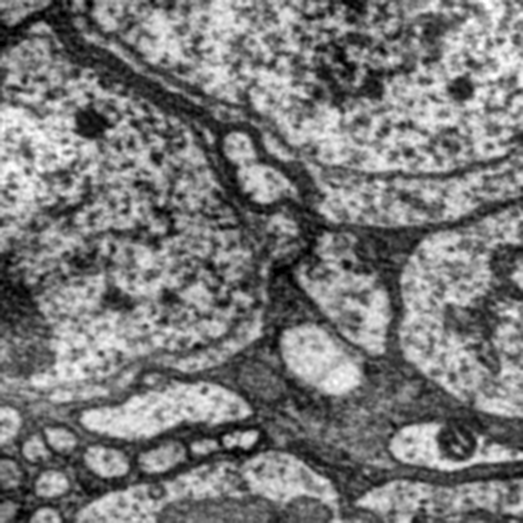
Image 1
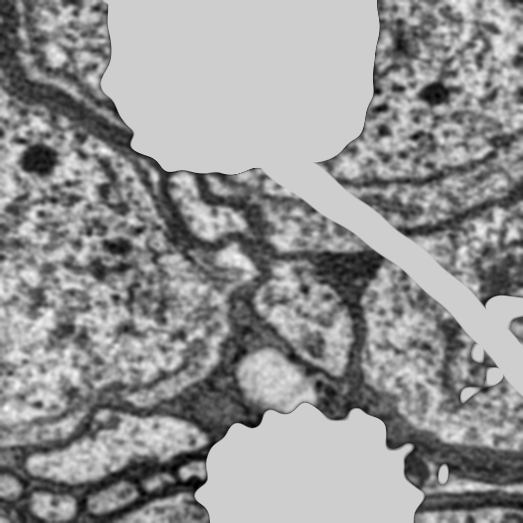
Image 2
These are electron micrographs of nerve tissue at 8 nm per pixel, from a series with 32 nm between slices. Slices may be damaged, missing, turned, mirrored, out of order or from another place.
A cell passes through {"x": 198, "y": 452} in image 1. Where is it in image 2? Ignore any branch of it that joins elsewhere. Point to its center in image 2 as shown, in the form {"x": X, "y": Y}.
{"x": 153, "y": 483}

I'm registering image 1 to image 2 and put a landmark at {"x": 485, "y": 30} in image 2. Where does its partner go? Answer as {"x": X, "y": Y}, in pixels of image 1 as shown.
{"x": 513, "y": 26}

